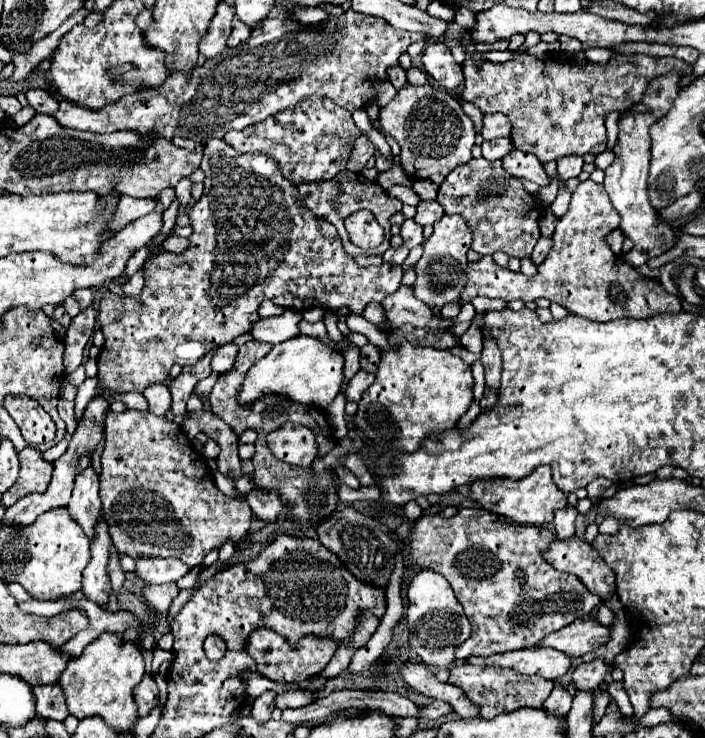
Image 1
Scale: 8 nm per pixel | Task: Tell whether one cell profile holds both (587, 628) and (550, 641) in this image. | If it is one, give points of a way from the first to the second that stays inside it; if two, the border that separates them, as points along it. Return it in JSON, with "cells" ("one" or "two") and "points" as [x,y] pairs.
{"cells":"one","points":[[567,634]]}

